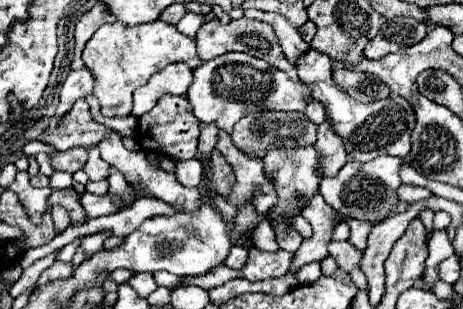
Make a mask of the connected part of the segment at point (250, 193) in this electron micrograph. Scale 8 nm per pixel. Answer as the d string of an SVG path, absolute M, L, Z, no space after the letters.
M226 131L218 133L216 149L226 157L236 175L234 191L228 197L228 203L242 205L246 199L252 199L258 215L264 215L268 209L274 207L274 203L278 203L274 183L270 183L262 159L248 157L246 153L236 149Z

